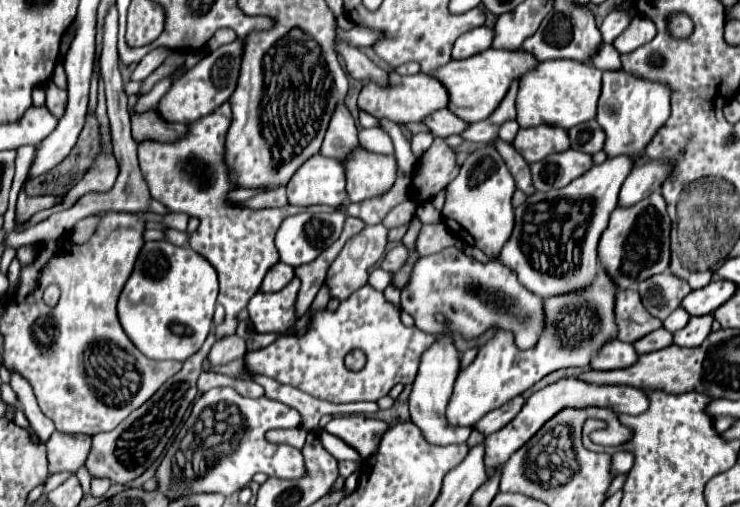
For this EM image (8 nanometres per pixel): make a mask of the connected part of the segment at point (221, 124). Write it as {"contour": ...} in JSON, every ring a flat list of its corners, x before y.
{"contour":[[225,102,215,112,189,124,185,138,177,138,175,142,143,140,137,148,139,166,151,196,171,212,185,212,199,218,197,232,189,234,189,246,205,256,219,274,219,302,225,308,225,320,215,326,217,340,235,334,239,312,247,308,249,300,259,292,265,272,279,262,273,238,283,218,305,210,297,206,253,210,241,208,227,198,229,192,237,190,225,162,225,134,229,122,233,122,233,116,229,102]]}

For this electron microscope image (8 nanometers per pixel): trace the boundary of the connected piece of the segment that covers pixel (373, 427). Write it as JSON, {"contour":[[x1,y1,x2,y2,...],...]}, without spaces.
{"contour":[[337,416,333,418,325,430,337,438,341,438,343,442,347,442,349,446,353,446,363,458,369,458,375,454,377,446,379,446,379,438,385,434,389,426,381,420,375,418,365,418,365,416]]}

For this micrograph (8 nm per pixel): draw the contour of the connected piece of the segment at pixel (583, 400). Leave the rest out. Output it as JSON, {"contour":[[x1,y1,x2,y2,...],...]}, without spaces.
{"contour":[[561,380,555,382,543,390,537,390,523,406,523,410,509,422,509,426,501,428,499,432,493,432,491,436,484,439,485,456,484,464,487,468,495,470,497,466,503,466,511,458,513,452,517,452,551,416,555,416,561,408,567,406,605,406,621,414,631,414,637,416,649,408,649,398,643,390,631,388,631,386,593,386,587,382,577,382,577,380]]}

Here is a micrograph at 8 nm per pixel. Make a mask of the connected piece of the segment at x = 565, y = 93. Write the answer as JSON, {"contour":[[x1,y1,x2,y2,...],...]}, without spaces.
{"contour":[[573,60,541,62,533,72,519,82,517,94,517,122,521,128,551,124,559,128,573,128,597,116,597,100,601,94,601,80,583,80,583,64]]}

